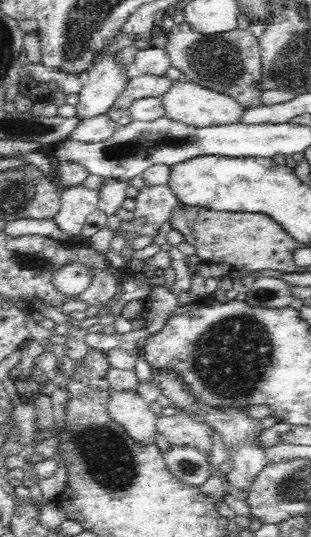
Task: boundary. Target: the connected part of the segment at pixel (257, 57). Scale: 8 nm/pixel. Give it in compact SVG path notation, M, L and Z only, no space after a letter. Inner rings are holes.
M183 23L170 27L167 38L164 48L171 57L172 66L181 71L183 80L236 98L236 101L247 108L261 105L258 99L260 91L253 87L262 71L261 49L259 41L249 29L236 28L205 36L192 32L192 28Z

